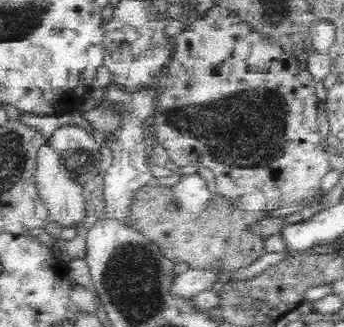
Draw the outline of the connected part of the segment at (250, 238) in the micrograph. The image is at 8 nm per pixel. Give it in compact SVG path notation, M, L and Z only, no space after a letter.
M203 180L203 181L205 181L205 183L207 183L207 191L209 191L209 193L211 193L211 197L209 197L209 201L207 201L207 209L205 209L205 211L199 211L199 213L185 213L185 211L183 211L183 209L181 209L181 207L179 207L179 201L177 201L177 197L175 197L175 193L172 193L172 192L173 192L173 187L175 187L175 185L174 185L174 186L171 186L171 187L165 187L165 186L159 186L159 185L158 185L158 184L156 184L156 183L155 183L155 182L153 182L153 181L152 181L152 182L151 182L151 183L149 183L149 184L148 184L148 185L147 185L147 186L146 186L146 187L143 187L143 188L142 188L142 189L141 189L141 190L140 190L140 191L139 191L139 192L137 192L137 195L136 195L136 197L135 197L135 201L133 201L133 205L131 205L131 206L133 206L133 211L131 211L131 215L127 215L127 217L125 217L125 220L124 220L124 221L125 221L125 223L127 223L127 224L131 224L131 226L133 226L133 227L134 227L134 228L135 228L135 230L139 230L139 232L143 232L143 234L145 234L145 237L147 237L147 239L151 239L151 240L155 240L155 242L157 242L157 245L159 245L159 249L161 249L161 251L163 251L163 255L165 255L165 257L167 257L167 259L171 259L171 261L173 261L173 263L175 263L175 264L177 264L177 263L179 263L179 262L184 262L184 263L186 263L186 264L187 264L187 265L188 265L188 268L190 268L190 269L205 269L205 267L215 267L215 269L221 269L221 273L225 273L225 274L232 274L232 272L233 272L233 271L234 271L234 270L235 270L235 269L236 269L236 268L237 268L237 267L244 267L244 266L247 266L247 265L249 265L249 264L251 264L251 263L252 263L252 262L254 262L254 261L255 261L255 260L256 260L256 259L257 259L257 258L258 258L258 257L260 257L260 256L261 256L261 255L263 255L263 253L265 253L265 244L264 244L264 242L265 242L265 237L262 237L262 236L261 236L261 235L259 235L259 234L258 234L258 235L255 235L255 234L254 234L254 233L251 233L251 232L250 232L250 231L246 231L246 225L247 225L247 224L249 224L249 223L250 223L250 222L253 222L253 221L256 221L256 220L260 220L260 216L259 216L259 215L255 215L255 214L253 214L253 213L248 213L248 212L245 212L245 211L239 211L239 210L238 210L238 209L235 209L235 208L234 208L234 207L233 207L233 206L232 206L232 205L231 205L231 204L230 204L230 201L228 201L228 199L225 199L225 198L224 198L224 197L221 197L221 196L220 196L220 195L219 195L219 194L218 194L218 193L217 193L217 192L216 192L216 193L212 193L212 192L210 192L210 190L209 190L209 186L208 186L208 182L207 182L207 180Z

